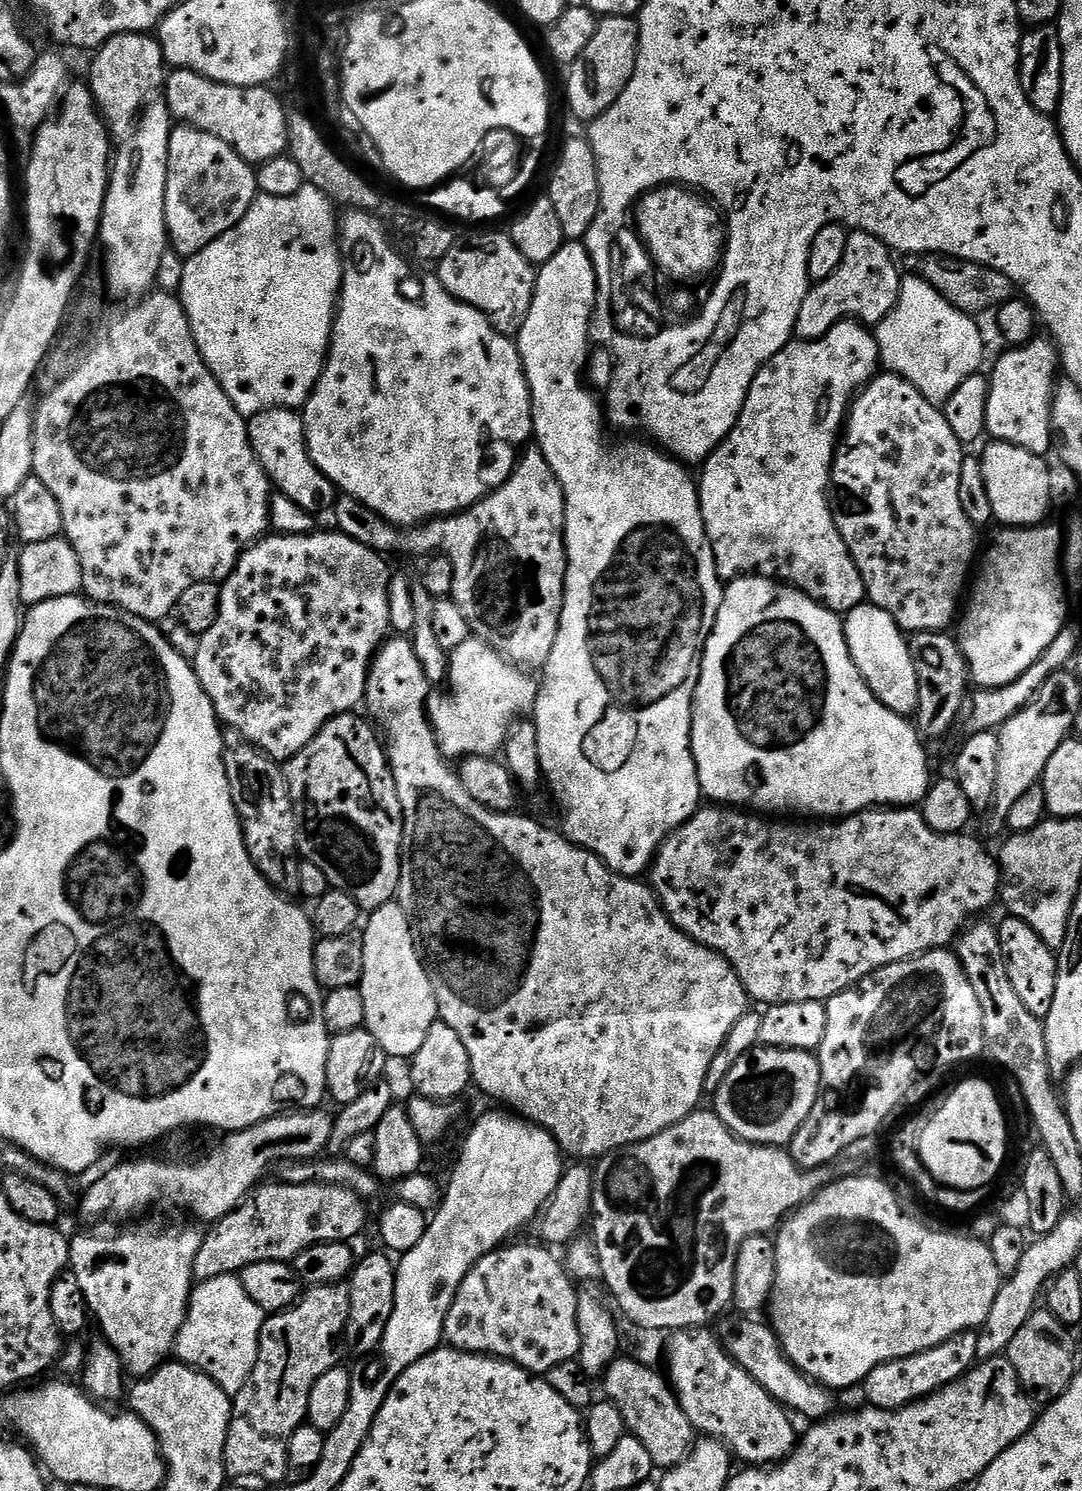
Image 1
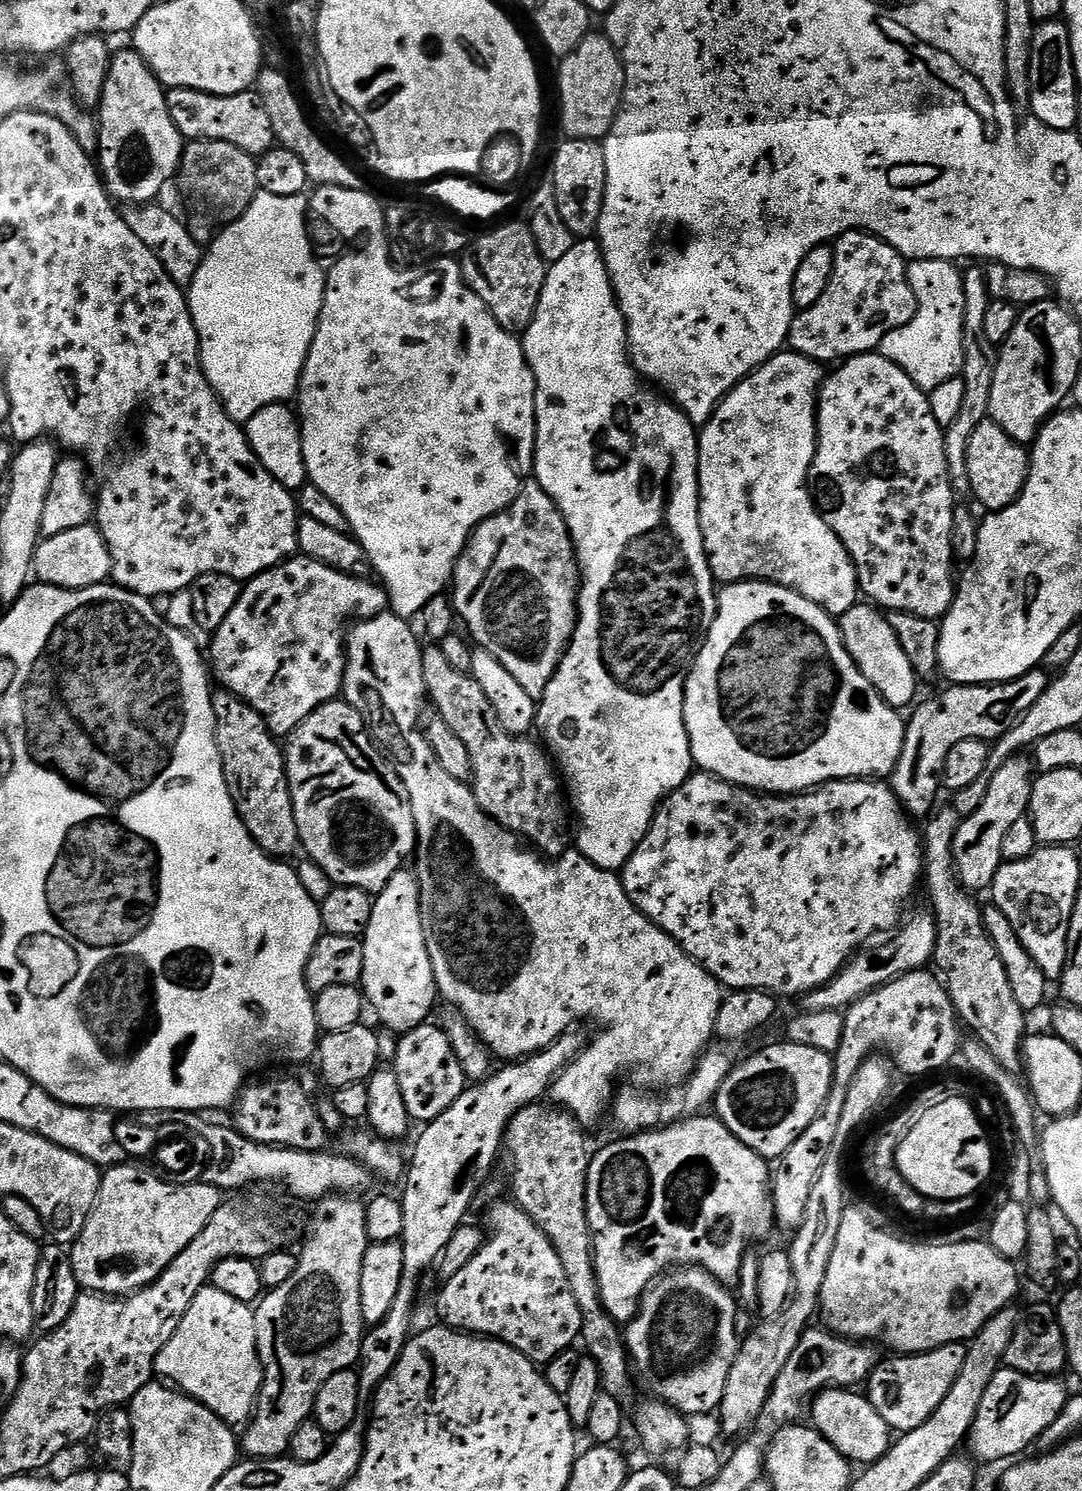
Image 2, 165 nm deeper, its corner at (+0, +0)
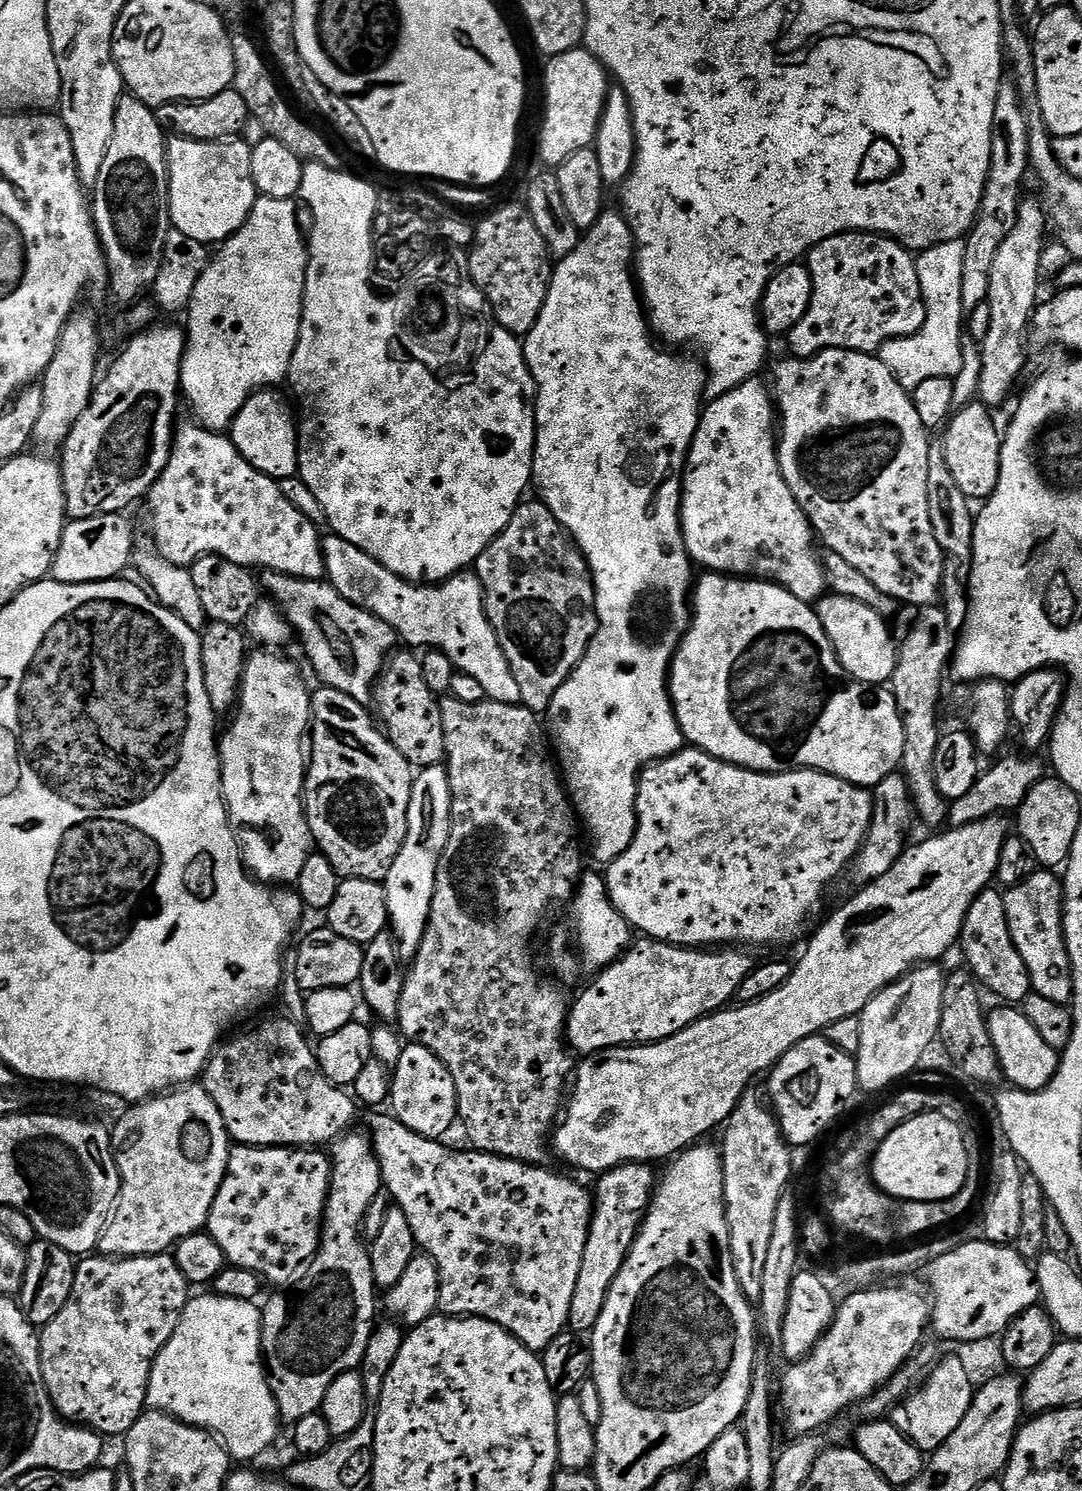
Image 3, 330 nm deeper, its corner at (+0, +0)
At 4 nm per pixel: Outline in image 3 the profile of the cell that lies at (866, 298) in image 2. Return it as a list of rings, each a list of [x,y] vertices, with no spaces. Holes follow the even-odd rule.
[[[843,232],[834,238],[826,238],[826,242],[818,242],[818,246],[814,246],[808,252],[806,263],[810,274],[812,275],[812,301],[810,302],[810,310],[806,310],[806,314],[802,318],[802,322],[798,322],[798,326],[794,326],[794,330],[788,333],[786,343],[793,357],[798,360],[810,360],[812,357],[825,352],[828,348],[845,348],[846,350],[854,350],[855,352],[866,352],[869,354],[879,353],[881,346],[888,340],[897,340],[903,336],[912,336],[918,330],[922,330],[924,319],[926,318],[926,306],[922,298],[922,286],[918,282],[918,270],[916,269],[916,256],[904,245],[892,239],[890,236],[878,236],[875,232]]]

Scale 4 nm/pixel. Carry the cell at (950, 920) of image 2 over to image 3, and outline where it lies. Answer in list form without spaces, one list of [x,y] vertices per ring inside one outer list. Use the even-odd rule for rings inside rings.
[[[932,605],[926,608],[922,613],[922,621],[915,624],[903,642],[897,647],[896,669],[890,681],[890,687],[896,705],[899,708],[899,714],[904,719],[904,742],[903,742],[903,758],[901,760],[901,769],[905,780],[908,783],[908,791],[912,795],[914,801],[914,810],[917,817],[923,824],[932,829],[941,829],[948,818],[948,801],[937,788],[934,782],[934,753],[937,750],[937,744],[940,741],[941,733],[938,730],[938,704],[942,694],[942,682],[944,680],[944,670],[950,664],[952,655],[955,653],[956,634],[949,626],[948,614],[943,607]]]

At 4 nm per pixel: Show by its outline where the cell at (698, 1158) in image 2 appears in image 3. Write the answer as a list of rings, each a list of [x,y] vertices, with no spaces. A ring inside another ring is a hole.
[[[623,1164],[621,1168],[611,1168],[597,1179],[600,1181],[594,1187],[592,1226],[588,1231],[586,1254],[582,1258],[582,1270],[578,1274],[578,1286],[574,1286],[574,1302],[570,1302],[568,1315],[568,1328],[577,1334],[591,1333],[598,1322],[610,1286],[636,1241],[642,1223],[640,1215],[652,1203],[654,1195],[652,1170],[646,1164]]]

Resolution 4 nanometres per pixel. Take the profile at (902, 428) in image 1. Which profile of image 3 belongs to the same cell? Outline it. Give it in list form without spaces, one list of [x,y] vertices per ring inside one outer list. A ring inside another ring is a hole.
[[[828,348],[825,352],[810,360],[798,360],[787,358],[776,369],[772,376],[776,379],[774,384],[774,403],[778,413],[778,443],[776,445],[776,457],[780,463],[782,478],[786,478],[786,486],[790,486],[790,494],[798,502],[798,506],[812,524],[812,531],[817,537],[824,539],[825,549],[828,552],[838,554],[854,566],[854,570],[866,574],[882,594],[890,594],[890,598],[899,600],[901,605],[913,604],[917,610],[925,610],[935,605],[941,599],[942,574],[944,573],[944,561],[946,553],[934,538],[934,526],[930,522],[930,498],[926,492],[926,481],[930,479],[930,458],[934,455],[933,449],[928,449],[929,429],[922,426],[922,418],[918,418],[918,410],[914,410],[912,397],[894,378],[894,374],[884,363],[879,355],[866,352],[855,352],[845,348]]]

